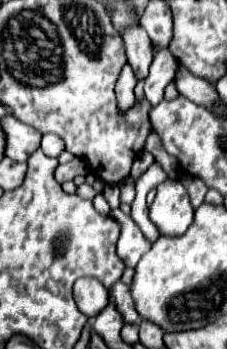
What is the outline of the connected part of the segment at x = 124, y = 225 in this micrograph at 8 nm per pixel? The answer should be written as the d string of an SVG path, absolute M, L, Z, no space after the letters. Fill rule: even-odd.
M113 209L111 215L121 227L121 235L117 241L117 255L127 267L135 267L139 259L151 249L151 243L143 237L137 223L129 215L125 215L121 209Z

